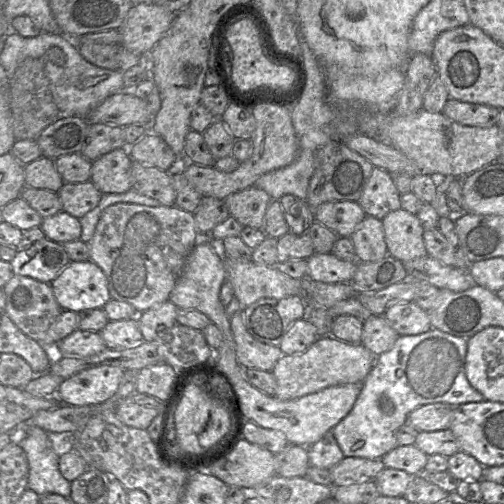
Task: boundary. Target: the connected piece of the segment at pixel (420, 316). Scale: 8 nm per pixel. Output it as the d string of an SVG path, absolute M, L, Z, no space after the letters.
M415 302L393 303L383 317L399 336L419 335L432 328L429 313Z

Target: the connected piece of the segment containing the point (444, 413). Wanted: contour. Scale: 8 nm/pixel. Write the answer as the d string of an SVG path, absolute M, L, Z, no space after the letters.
M445 403L420 406L409 414L407 424L419 432L450 429L454 407Z

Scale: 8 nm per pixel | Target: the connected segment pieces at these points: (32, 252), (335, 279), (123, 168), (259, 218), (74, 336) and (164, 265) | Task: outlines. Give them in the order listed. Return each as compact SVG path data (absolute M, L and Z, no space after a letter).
M44 238L29 247L18 248L10 262L14 275L50 284L70 263L63 244Z
M314 253L307 259L307 277L328 284L350 283L357 262L342 260L332 253Z
M126 147L117 148L92 162L90 181L102 194L132 189L132 162Z
M255 185L229 195L225 205L229 215L235 218L243 227L263 229L264 218L272 198Z
M75 330L57 345L62 357L88 357L107 349L99 332Z
M116 203L103 211L87 244L89 260L103 271L111 298L129 303L139 314L169 300L187 258L199 240L193 213L175 205L149 207Z

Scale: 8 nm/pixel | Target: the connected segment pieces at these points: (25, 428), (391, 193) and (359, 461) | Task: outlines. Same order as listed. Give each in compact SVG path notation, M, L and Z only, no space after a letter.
M27 421L26 424L19 424L10 432L10 435L11 442L21 446L27 456L29 465L27 489L34 491L39 496L57 494L69 498L71 482L66 480L59 470L59 457L61 455L61 451L59 451L59 441L68 439L64 436L72 434L49 433Z
M374 167L358 203L367 216L382 220L391 211L401 209L400 195L392 175Z
M344 457L329 469L333 486L344 486L358 482L375 480L385 469L381 459Z

